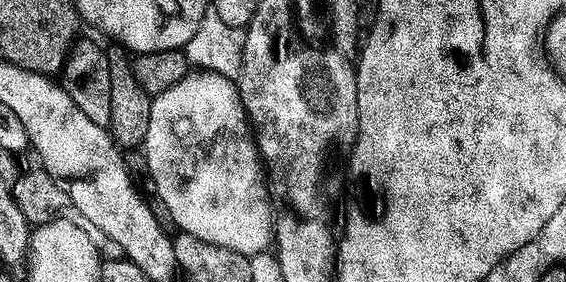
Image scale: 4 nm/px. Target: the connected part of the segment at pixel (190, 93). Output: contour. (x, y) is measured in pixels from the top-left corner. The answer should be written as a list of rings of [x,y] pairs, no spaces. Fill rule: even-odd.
[[[194,69],[183,76],[179,84],[156,95],[151,104],[151,124],[147,124],[143,149],[147,178],[149,174],[178,231],[199,236],[199,240],[231,248],[246,256],[264,254],[270,249],[275,221],[274,203],[249,118],[241,103],[241,93],[234,79],[219,76],[210,70]]]

